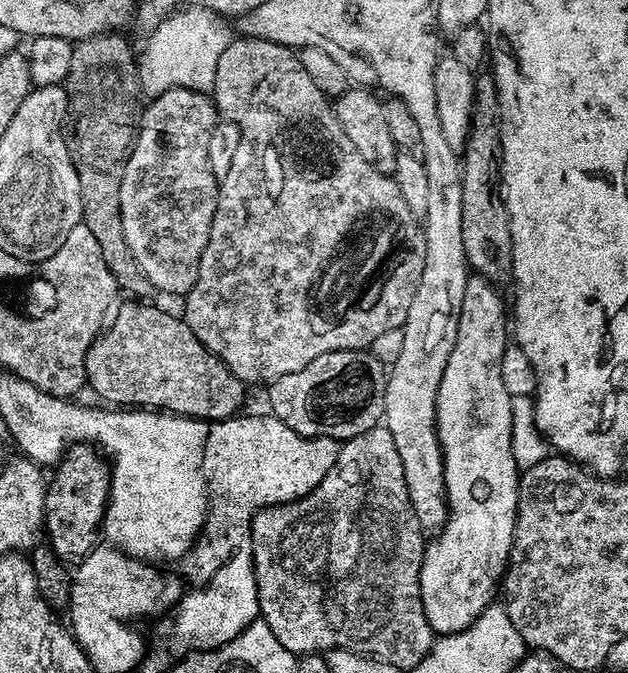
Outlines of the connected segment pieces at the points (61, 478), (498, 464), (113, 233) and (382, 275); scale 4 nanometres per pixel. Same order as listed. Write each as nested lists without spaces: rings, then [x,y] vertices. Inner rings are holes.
[[[73,444],[65,451],[53,472],[56,473],[53,476],[51,473],[44,503],[46,540],[60,560],[69,566],[76,566],[91,554],[98,543],[98,533],[108,507],[110,464],[98,451],[97,445]]]
[[[475,274],[469,275],[468,281],[466,282],[466,294],[462,294],[462,314],[460,315],[460,321],[458,322],[458,338],[454,342],[454,350],[450,350],[450,358],[446,362],[446,370],[442,374],[442,382],[438,386],[438,398],[436,399],[436,433],[438,434],[438,438],[440,439],[440,449],[442,450],[442,454],[444,455],[444,492],[448,496],[448,517],[444,520],[444,527],[439,529],[435,533],[436,541],[429,543],[427,547],[424,549],[424,561],[422,562],[422,570],[420,571],[420,589],[422,590],[422,606],[426,610],[426,618],[430,622],[430,626],[432,627],[433,633],[436,634],[445,634],[445,633],[454,633],[454,632],[465,632],[471,626],[472,623],[480,615],[483,614],[484,611],[490,607],[498,596],[498,589],[501,587],[502,581],[504,579],[504,573],[507,569],[509,559],[512,554],[512,535],[516,532],[516,503],[518,502],[518,494],[520,493],[520,478],[522,475],[521,469],[516,466],[516,459],[514,458],[514,450],[512,449],[512,395],[508,393],[506,390],[506,382],[503,381],[502,378],[502,358],[504,351],[509,346],[510,343],[510,316],[506,311],[506,304],[504,308],[504,300],[500,297],[500,292],[495,283],[493,281],[487,280],[485,276],[477,276]]]
[[[119,31],[104,32],[100,36],[91,36],[85,40],[75,41],[72,45],[72,57],[70,58],[70,70],[68,71],[68,78],[62,85],[68,91],[68,110],[67,115],[70,117],[70,147],[72,149],[72,158],[76,161],[81,174],[80,185],[82,186],[82,194],[84,195],[84,220],[90,225],[94,238],[98,238],[98,246],[102,249],[102,258],[106,258],[106,266],[110,266],[110,274],[114,274],[116,279],[117,289],[128,292],[133,292],[133,297],[148,298],[150,294],[153,295],[154,289],[151,282],[148,280],[143,270],[139,268],[138,262],[135,261],[134,254],[130,252],[130,247],[126,244],[126,238],[123,237],[122,230],[119,228],[120,223],[120,179],[124,173],[126,162],[132,153],[132,146],[136,143],[136,133],[140,126],[140,117],[142,115],[142,103],[140,104],[140,92],[142,96],[142,81],[138,71],[138,60],[134,55],[132,56],[132,48],[128,45],[128,40]]]
[[[261,36],[233,38],[226,50],[222,50],[222,58],[218,58],[218,70],[214,74],[214,86],[210,95],[216,104],[217,113],[225,121],[240,127],[241,141],[226,178],[218,181],[220,189],[214,222],[210,226],[209,241],[202,252],[197,281],[182,300],[182,319],[190,326],[194,338],[198,338],[198,342],[202,342],[206,350],[213,352],[245,385],[264,386],[282,378],[282,374],[294,374],[294,370],[310,366],[310,362],[314,362],[314,358],[322,354],[364,350],[374,342],[374,338],[386,334],[386,330],[403,328],[406,314],[410,314],[410,302],[414,302],[414,294],[422,278],[422,266],[426,266],[424,229],[406,206],[406,198],[402,198],[402,190],[398,190],[391,175],[380,172],[373,164],[366,162],[366,158],[362,158],[358,150],[354,150],[350,138],[346,138],[338,122],[335,107],[330,103],[329,97],[318,90],[318,86],[314,86],[299,55],[293,49],[263,40]]]

